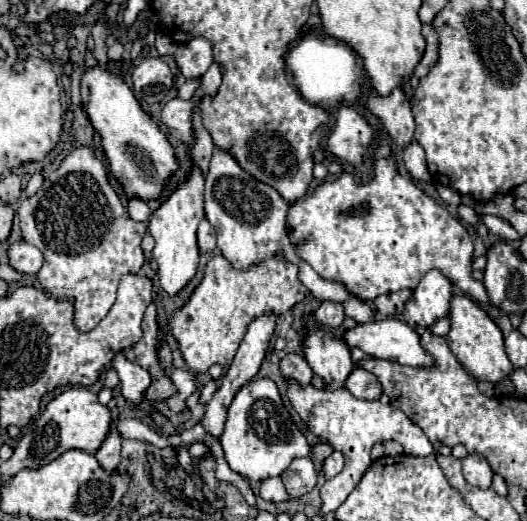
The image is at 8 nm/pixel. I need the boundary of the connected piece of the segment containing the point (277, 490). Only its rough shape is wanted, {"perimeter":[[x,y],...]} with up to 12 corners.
{"perimeter":[[280,476],[263,480],[259,495],[280,503],[290,499]]}

